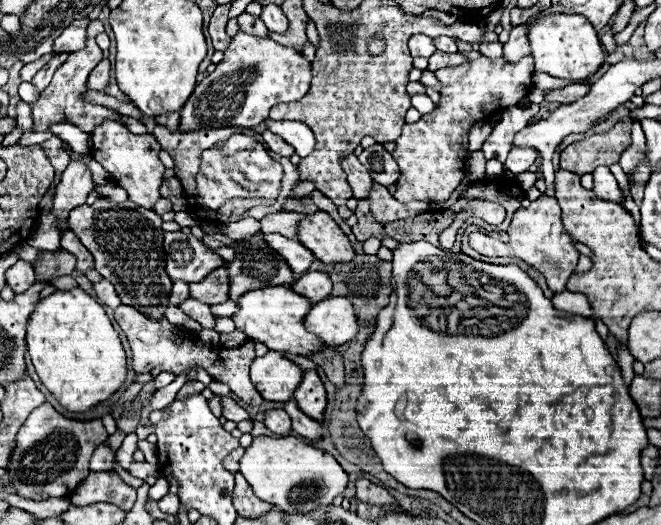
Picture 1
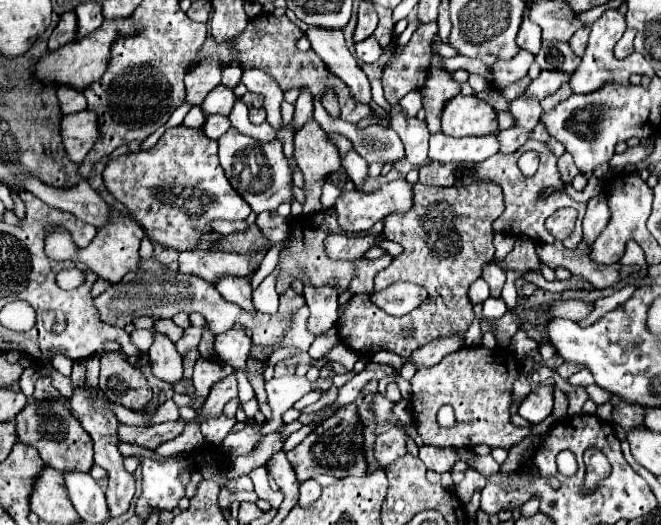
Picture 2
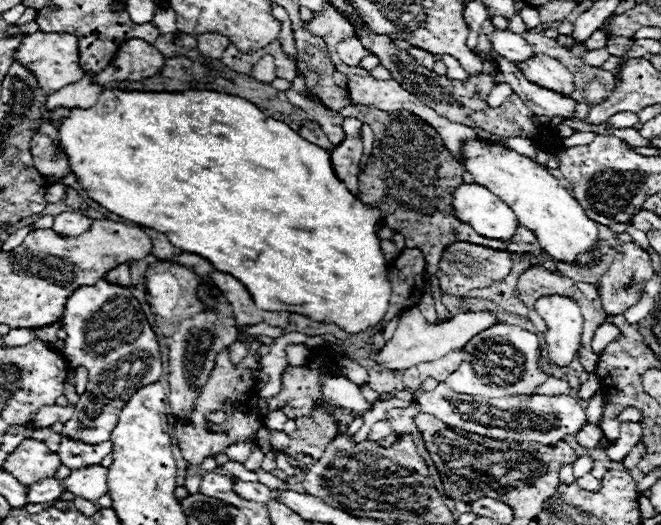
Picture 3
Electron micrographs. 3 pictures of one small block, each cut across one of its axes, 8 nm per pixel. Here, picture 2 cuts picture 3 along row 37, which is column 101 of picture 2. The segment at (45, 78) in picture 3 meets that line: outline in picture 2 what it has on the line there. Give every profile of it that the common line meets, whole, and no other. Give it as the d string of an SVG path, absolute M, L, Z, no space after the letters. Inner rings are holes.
M118 18L112 22L104 22L94 34L78 40L78 42L70 42L54 52L48 52L46 56L42 56L42 60L38 62L36 70L36 78L54 82L54 84L68 84L76 90L84 90L86 86L90 86L90 82L98 80L102 76L102 72L106 70L106 62L110 56L110 46L112 40L118 36L126 36L126 34L134 34L136 26L132 22L132 18Z

